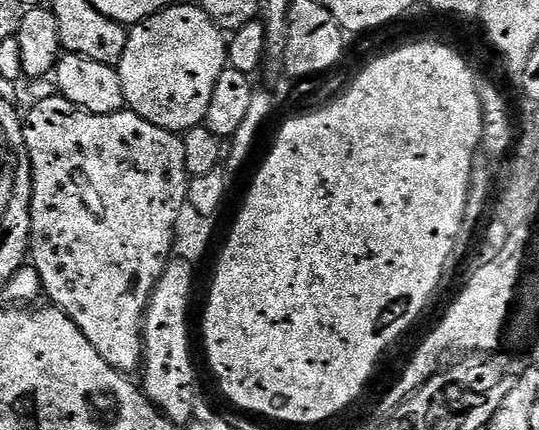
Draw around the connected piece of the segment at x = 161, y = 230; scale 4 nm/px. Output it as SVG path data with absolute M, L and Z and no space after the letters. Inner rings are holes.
M54 96L42 102L33 102L30 105L29 115L23 118L25 128L25 147L29 153L29 163L33 173L33 195L31 196L31 224L29 225L29 252L28 261L39 272L41 289L44 297L58 310L62 310L91 340L95 352L107 360L115 369L130 372L142 365L145 352L145 310L153 295L153 289L170 262L174 253L174 243L177 240L177 221L180 210L189 201L189 180L191 175L187 172L187 160L183 160L183 144L180 137L172 130L164 130L147 120L143 120L132 110L126 108L114 114L92 114L81 110L67 99Z

